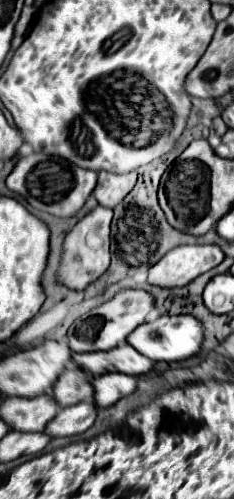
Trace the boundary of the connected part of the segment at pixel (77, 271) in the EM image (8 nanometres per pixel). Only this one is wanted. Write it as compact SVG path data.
M97 206L93 212L89 212L85 218L81 218L75 228L65 236L63 250L61 250L61 262L57 272L57 282L69 290L85 290L89 284L93 284L99 276L105 274L109 268L111 256L109 256L109 224L113 218L113 210Z

